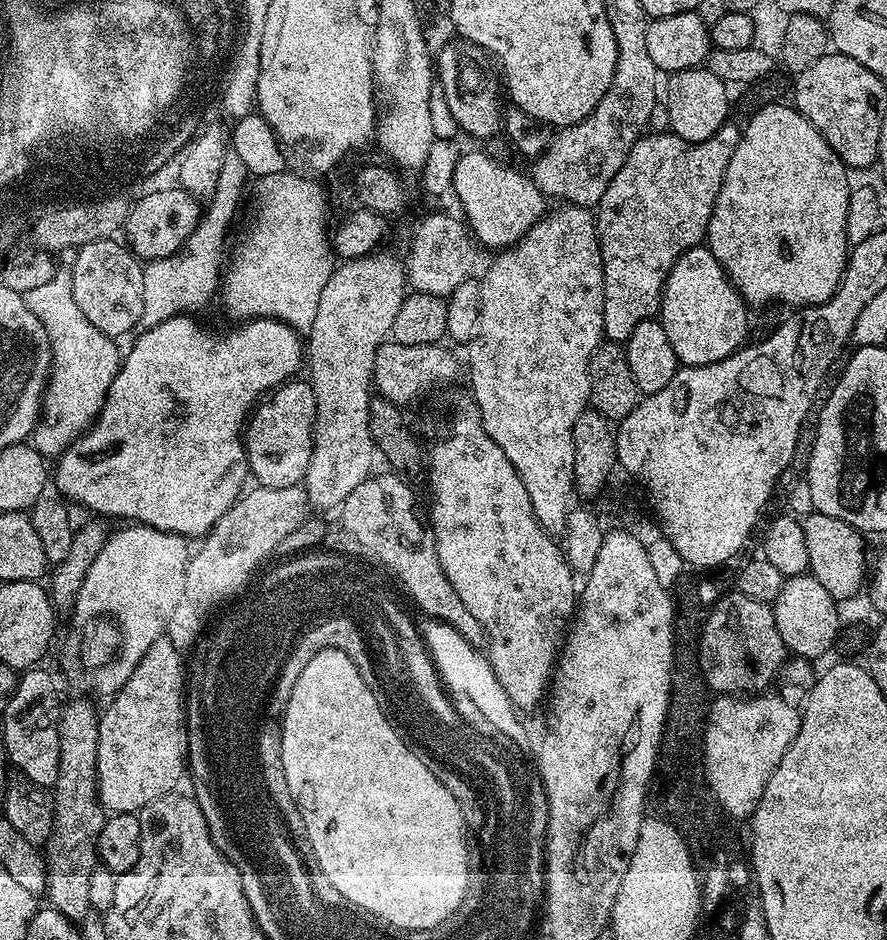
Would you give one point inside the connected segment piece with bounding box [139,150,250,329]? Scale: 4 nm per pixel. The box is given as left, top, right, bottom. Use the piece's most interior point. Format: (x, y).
(186, 281)

